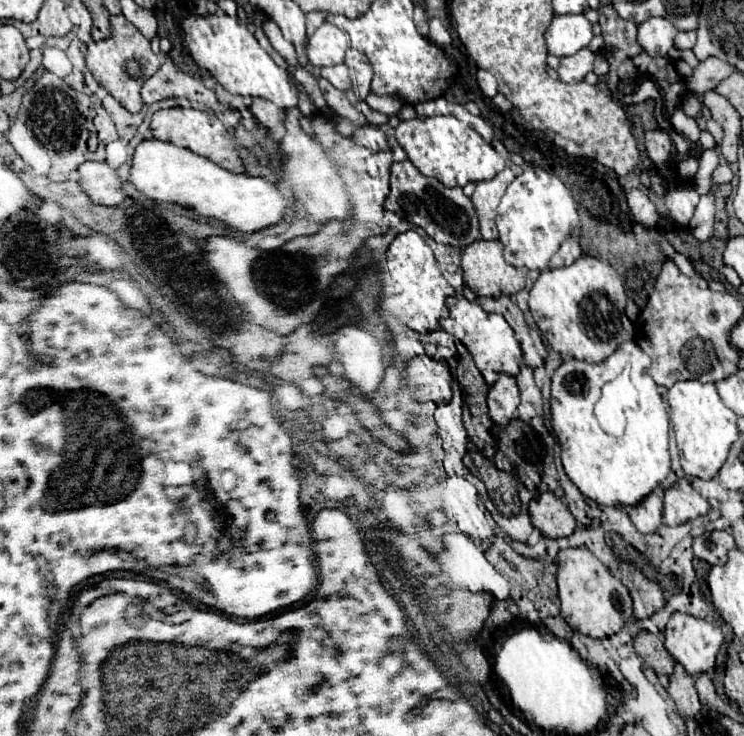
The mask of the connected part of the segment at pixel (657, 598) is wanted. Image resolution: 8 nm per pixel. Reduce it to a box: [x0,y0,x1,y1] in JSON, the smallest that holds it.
[619,563,665,619]

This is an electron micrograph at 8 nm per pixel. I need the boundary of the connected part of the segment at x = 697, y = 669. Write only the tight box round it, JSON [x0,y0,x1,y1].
[663,611,723,675]

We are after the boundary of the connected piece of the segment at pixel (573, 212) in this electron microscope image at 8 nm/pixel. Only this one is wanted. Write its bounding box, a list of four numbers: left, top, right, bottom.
[497,163,577,271]

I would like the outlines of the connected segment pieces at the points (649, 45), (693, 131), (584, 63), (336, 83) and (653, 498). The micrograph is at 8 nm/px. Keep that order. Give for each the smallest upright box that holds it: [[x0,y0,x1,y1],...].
[[639,17,677,57],[671,107,699,141],[557,47,595,83],[321,65,351,91],[629,491,663,533]]

